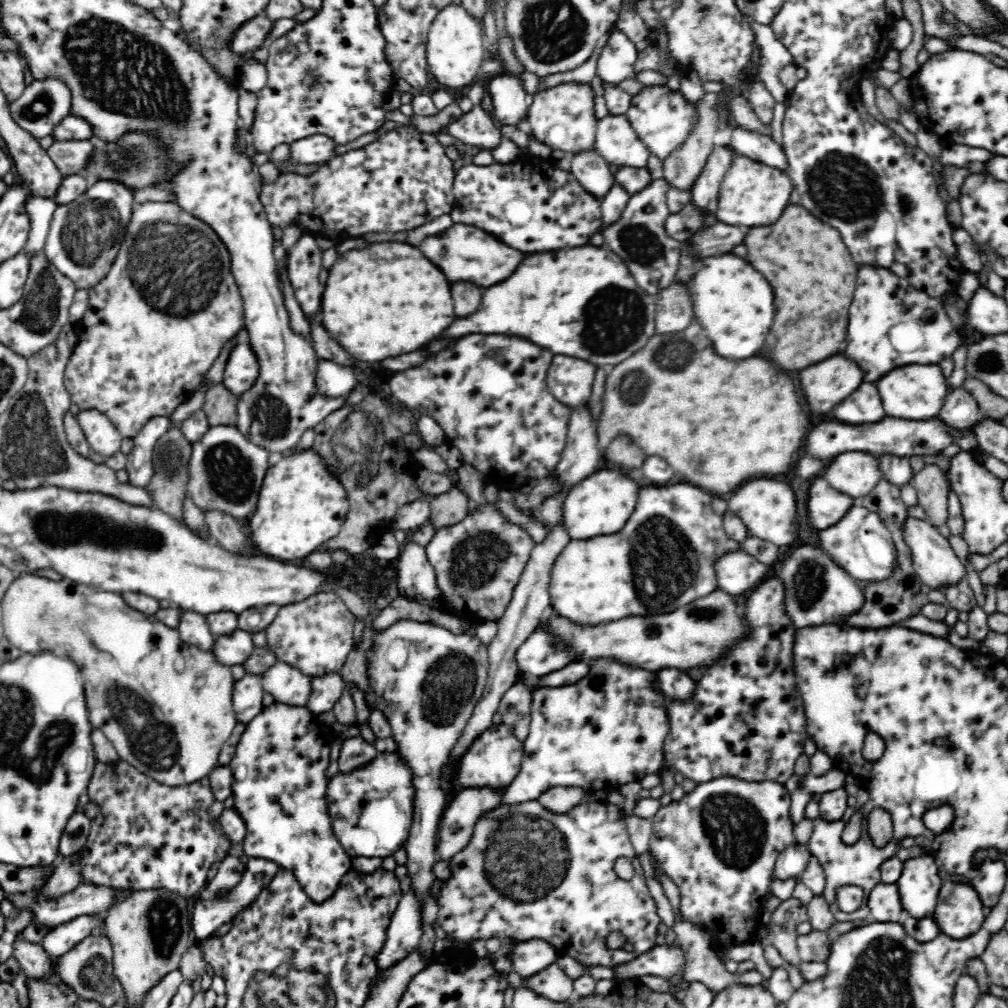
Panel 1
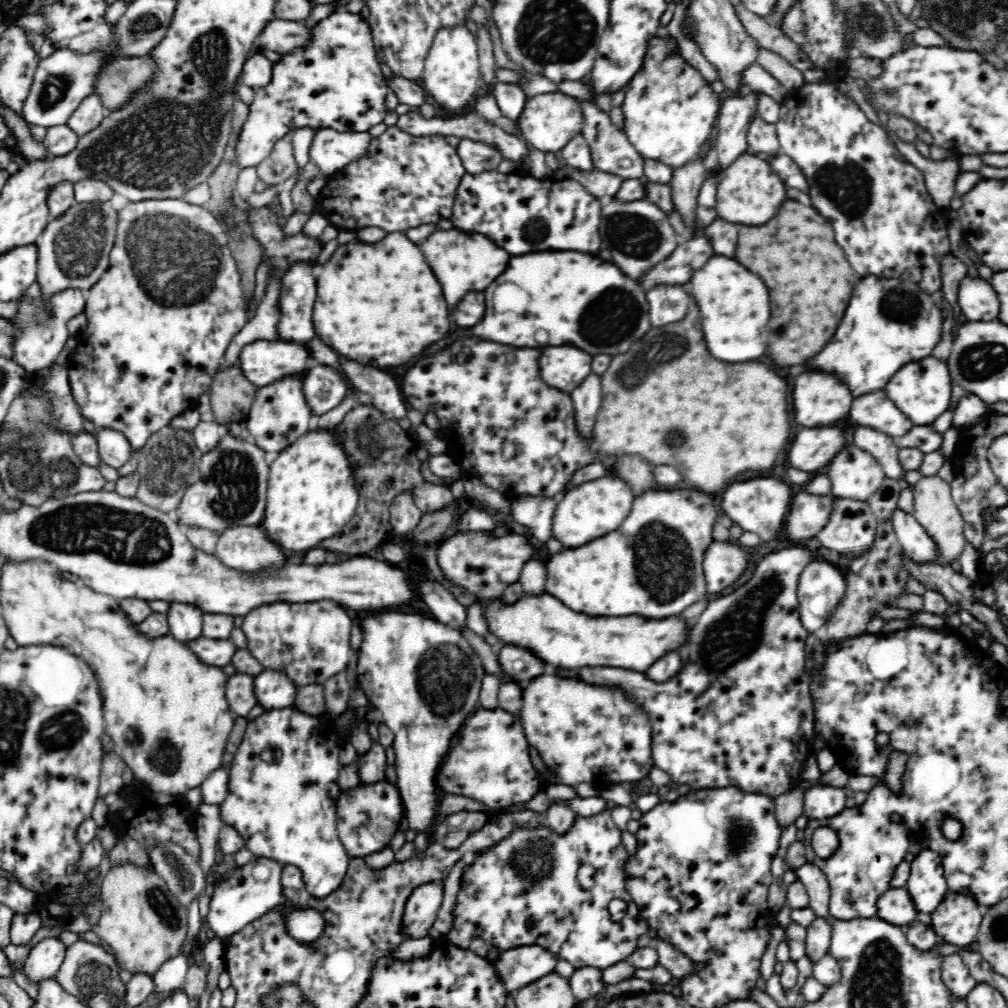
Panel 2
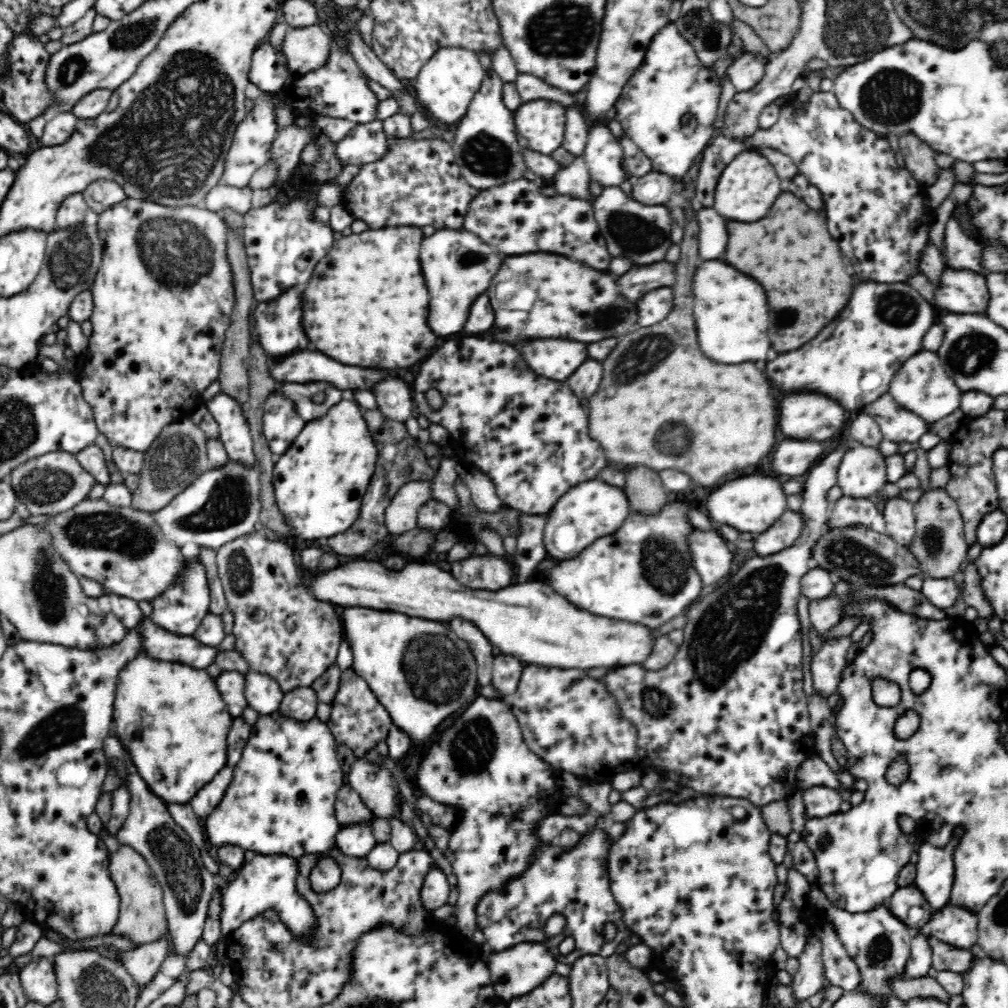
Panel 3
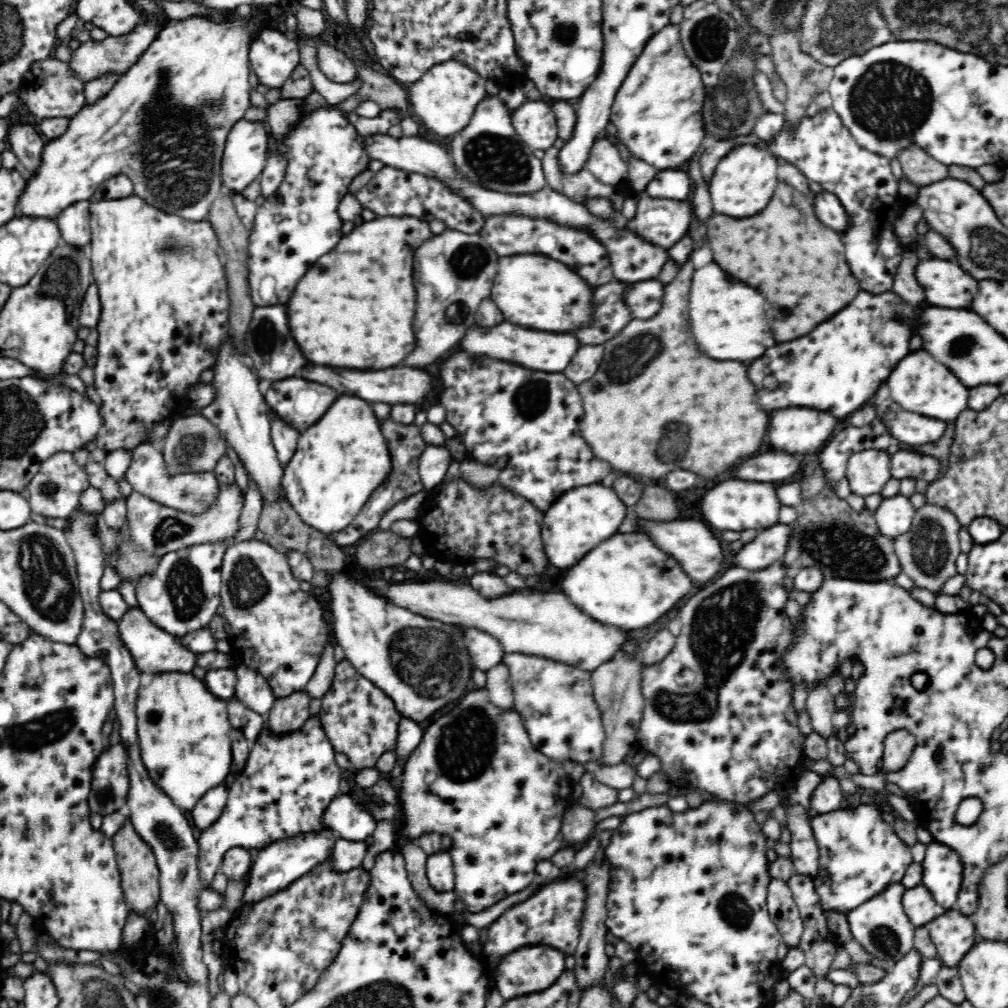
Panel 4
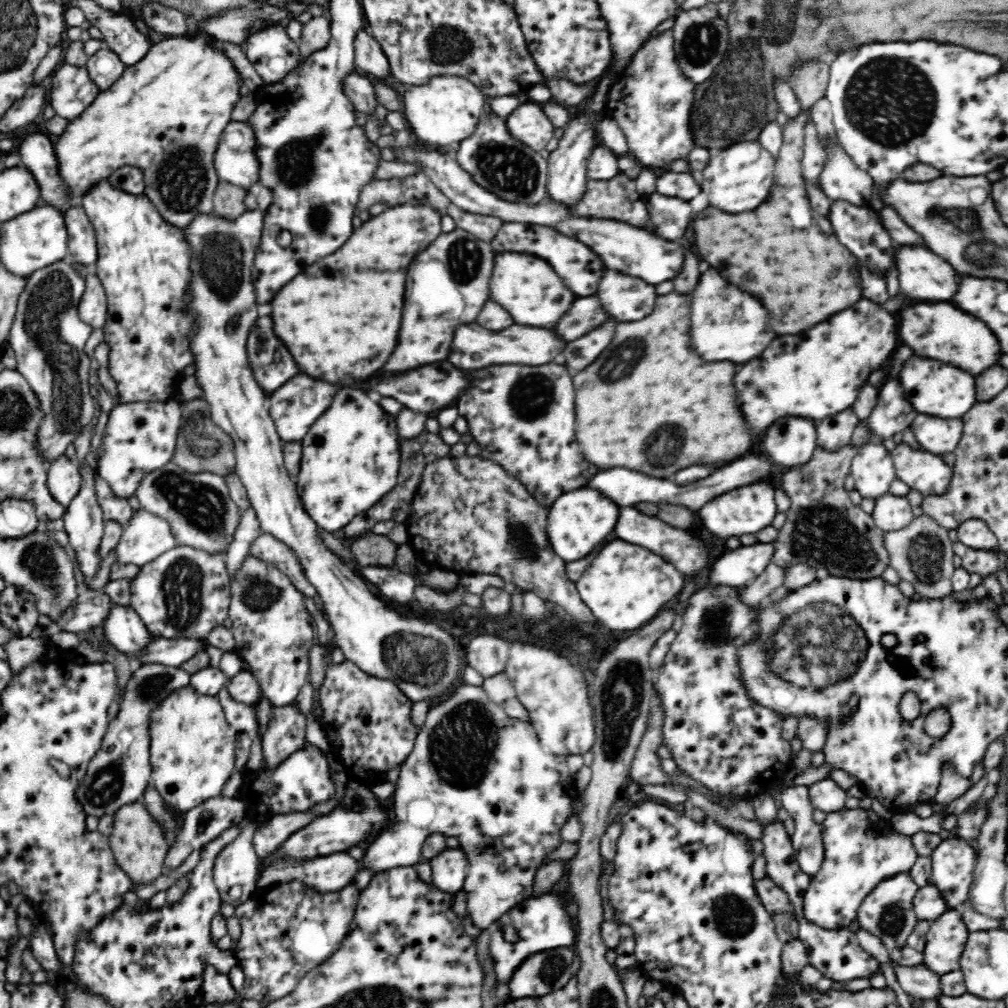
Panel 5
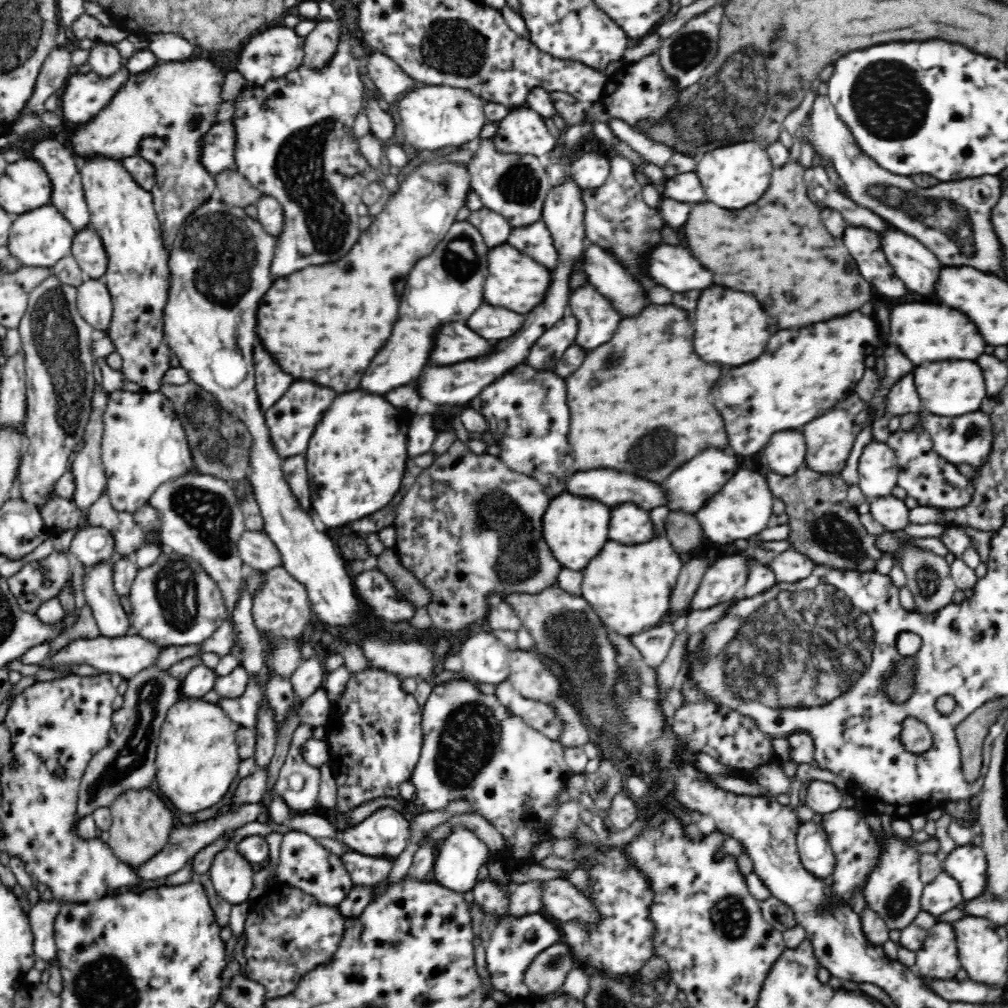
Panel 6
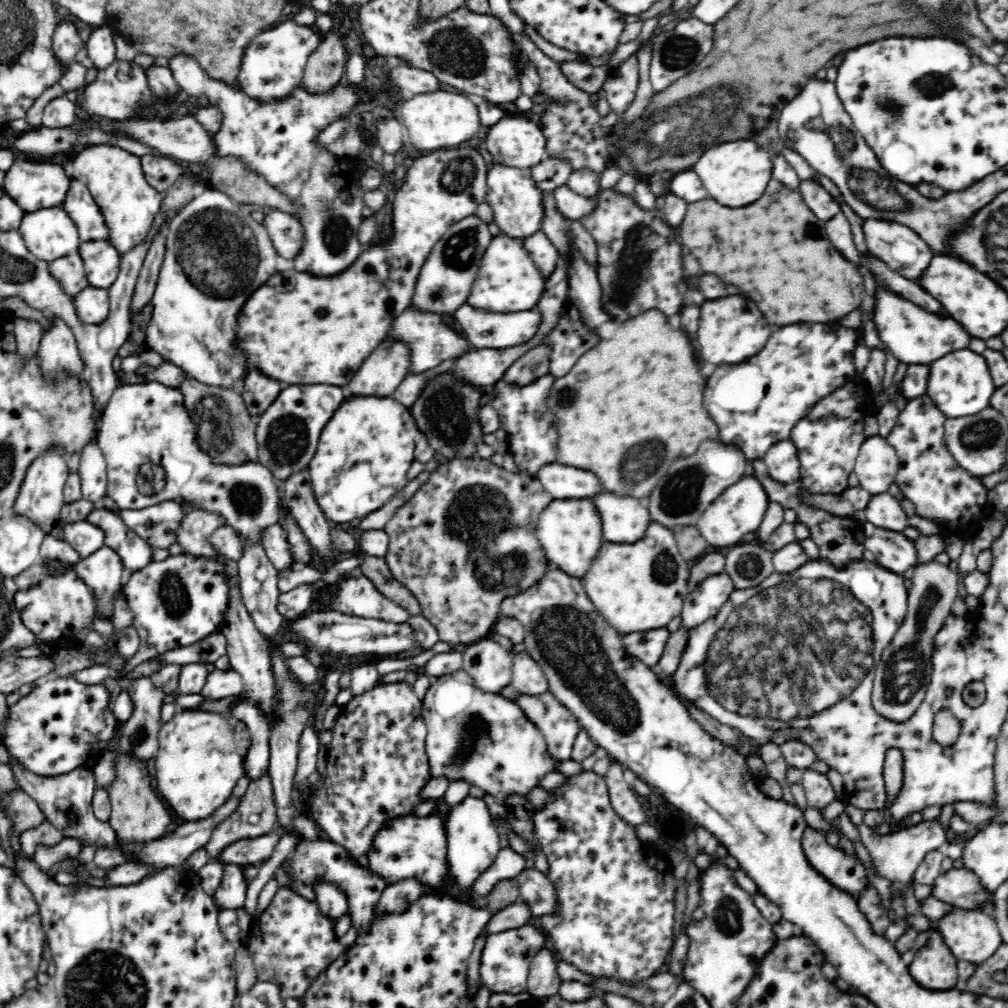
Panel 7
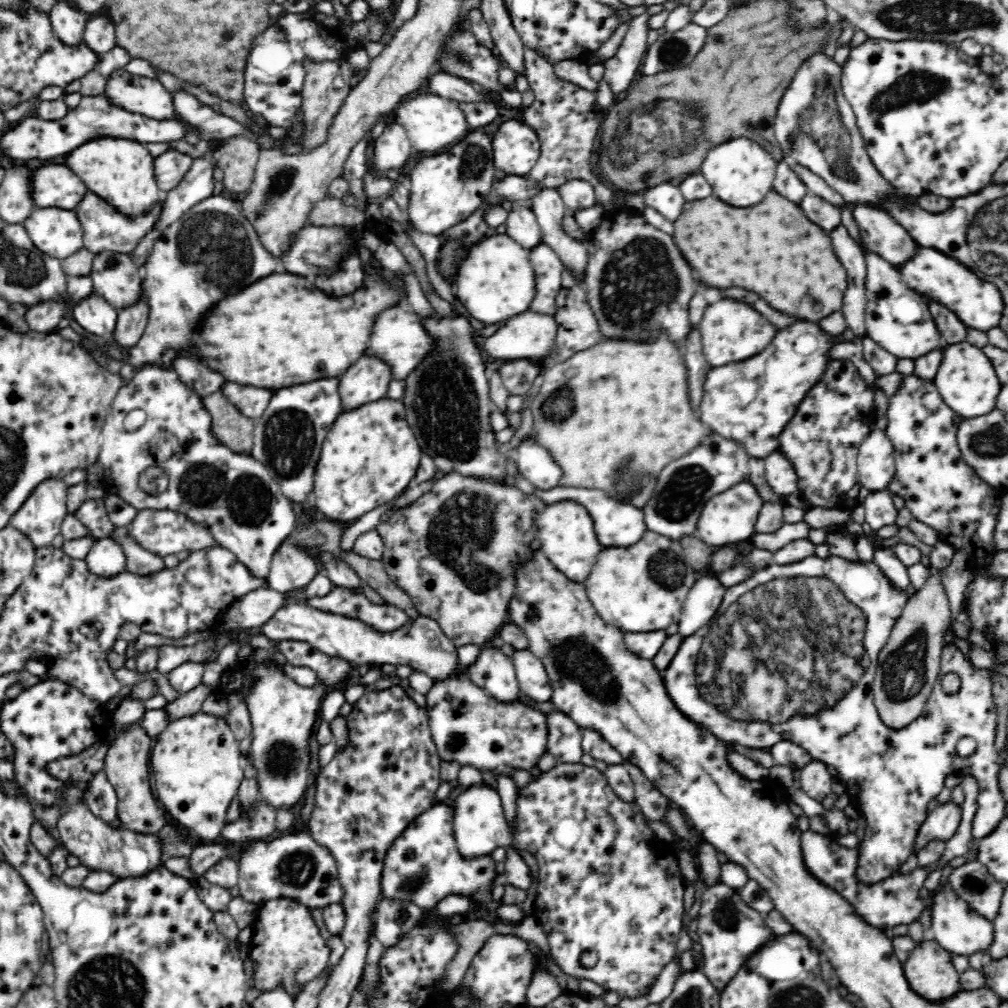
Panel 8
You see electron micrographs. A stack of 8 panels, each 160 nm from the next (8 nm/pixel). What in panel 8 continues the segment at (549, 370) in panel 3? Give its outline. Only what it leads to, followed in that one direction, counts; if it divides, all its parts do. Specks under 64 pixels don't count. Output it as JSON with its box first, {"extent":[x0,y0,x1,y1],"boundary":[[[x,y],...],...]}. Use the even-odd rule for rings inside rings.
{"extent":[365,303,437,379],"boundary":[[[406,303],[398,304],[386,312],[382,312],[374,323],[373,333],[371,334],[370,346],[365,354],[375,354],[382,360],[386,360],[392,366],[394,379],[406,378],[430,352],[437,350],[435,338],[429,336],[425,330],[423,319],[409,308]]]}

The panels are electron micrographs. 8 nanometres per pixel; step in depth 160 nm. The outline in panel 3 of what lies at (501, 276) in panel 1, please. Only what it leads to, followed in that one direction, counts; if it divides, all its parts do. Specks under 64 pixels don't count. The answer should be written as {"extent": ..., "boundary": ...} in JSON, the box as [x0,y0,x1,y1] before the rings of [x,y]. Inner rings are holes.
{"extent":[420,229,504,338],"boundary":[[[436,229],[424,238],[420,250],[422,274],[430,290],[430,328],[436,336],[446,338],[464,328],[468,320],[468,308],[472,302],[484,294],[492,282],[504,256],[492,245],[480,239],[477,234],[466,229]]]}

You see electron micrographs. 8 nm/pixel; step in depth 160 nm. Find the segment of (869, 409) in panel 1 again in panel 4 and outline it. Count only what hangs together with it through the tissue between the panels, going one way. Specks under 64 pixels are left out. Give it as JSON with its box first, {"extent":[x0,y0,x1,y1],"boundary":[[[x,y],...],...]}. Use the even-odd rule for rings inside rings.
{"extent":[872,386,946,447],"boundary":[[[880,386],[872,400],[877,418],[888,427],[888,433],[895,444],[905,442],[912,447],[936,442],[946,430],[946,422],[922,414],[902,410],[897,402],[890,398],[888,386]]]}

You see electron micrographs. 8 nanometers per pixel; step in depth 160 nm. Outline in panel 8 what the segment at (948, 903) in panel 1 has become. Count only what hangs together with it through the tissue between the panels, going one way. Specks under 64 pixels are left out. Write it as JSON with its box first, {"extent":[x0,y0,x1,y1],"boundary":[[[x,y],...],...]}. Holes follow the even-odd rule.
{"extent":[903,939,963,1003],"boundary":[[[935,939],[918,942],[903,962],[912,990],[934,1003],[960,992],[963,989],[960,985],[960,973],[953,965],[952,955]]]}

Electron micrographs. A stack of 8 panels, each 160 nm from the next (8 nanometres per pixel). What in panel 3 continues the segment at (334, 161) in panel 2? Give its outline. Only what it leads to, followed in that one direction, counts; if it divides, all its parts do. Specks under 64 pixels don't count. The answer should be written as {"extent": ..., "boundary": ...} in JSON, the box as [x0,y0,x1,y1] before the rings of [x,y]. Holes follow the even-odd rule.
{"extent":[334,120,388,166],"boundary":[[[376,120],[370,124],[356,125],[335,144],[334,155],[343,166],[362,166],[384,158],[388,151],[384,121]]]}

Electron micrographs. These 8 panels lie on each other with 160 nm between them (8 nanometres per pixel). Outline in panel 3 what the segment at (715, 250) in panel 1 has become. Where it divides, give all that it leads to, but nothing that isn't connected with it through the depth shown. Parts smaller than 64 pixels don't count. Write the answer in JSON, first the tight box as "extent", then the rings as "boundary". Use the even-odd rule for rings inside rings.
{"extent":[616,259,677,300],"boundary":[[[662,259],[658,262],[650,263],[647,265],[635,265],[630,268],[628,272],[616,277],[617,283],[619,284],[620,292],[628,297],[628,300],[638,300],[642,298],[644,294],[651,290],[663,287],[672,286],[677,279],[677,262],[670,263],[666,259]]]}

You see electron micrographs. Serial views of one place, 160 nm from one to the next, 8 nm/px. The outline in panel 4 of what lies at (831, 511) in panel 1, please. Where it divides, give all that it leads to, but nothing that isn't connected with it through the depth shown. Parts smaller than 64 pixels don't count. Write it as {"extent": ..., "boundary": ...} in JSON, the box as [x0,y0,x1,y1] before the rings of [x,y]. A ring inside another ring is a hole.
{"extent":[736,524,792,570],"boundary":[[[774,524],[772,528],[768,530],[762,530],[758,532],[755,538],[747,542],[738,552],[736,556],[736,564],[749,568],[750,570],[760,570],[760,568],[768,568],[772,562],[780,561],[786,552],[791,532],[792,525],[788,524]]]}

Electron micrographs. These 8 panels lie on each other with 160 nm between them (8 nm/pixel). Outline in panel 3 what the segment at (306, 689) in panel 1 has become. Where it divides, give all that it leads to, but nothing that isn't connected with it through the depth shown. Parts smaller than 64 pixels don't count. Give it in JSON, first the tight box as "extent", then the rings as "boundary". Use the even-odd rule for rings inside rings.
{"extent":[245,670,284,715],"boundary":[[[251,670],[245,674],[245,695],[250,707],[270,715],[279,710],[284,692],[275,678]]]}

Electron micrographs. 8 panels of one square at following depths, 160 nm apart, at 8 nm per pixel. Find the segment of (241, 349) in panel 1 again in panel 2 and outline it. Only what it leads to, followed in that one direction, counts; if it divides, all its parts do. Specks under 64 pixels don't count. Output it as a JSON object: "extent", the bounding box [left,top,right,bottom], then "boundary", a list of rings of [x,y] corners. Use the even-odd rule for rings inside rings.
{"extent":[237,340,310,388],"boundary":[[[284,340],[254,341],[242,347],[237,362],[242,375],[256,388],[266,387],[282,376],[296,372],[307,372],[310,352],[298,344],[288,344]]]}

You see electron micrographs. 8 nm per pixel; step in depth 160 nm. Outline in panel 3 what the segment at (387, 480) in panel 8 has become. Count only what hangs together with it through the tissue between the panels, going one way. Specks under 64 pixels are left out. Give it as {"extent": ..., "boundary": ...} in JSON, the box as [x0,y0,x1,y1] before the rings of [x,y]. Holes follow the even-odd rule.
{"extent":[272,399,378,541],"boundary":[[[342,399],[324,416],[307,422],[288,450],[276,457],[272,486],[276,505],[284,514],[284,523],[292,531],[290,538],[321,541],[322,538],[327,539],[348,530],[358,518],[378,456],[376,445],[370,437],[370,430],[366,428],[366,421],[360,410],[362,408],[358,403]]]}

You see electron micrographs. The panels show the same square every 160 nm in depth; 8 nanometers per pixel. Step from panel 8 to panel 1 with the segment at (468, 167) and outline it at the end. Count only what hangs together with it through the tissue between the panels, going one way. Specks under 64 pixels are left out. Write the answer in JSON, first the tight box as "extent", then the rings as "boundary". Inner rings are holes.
{"extent":[322,241,454,362],"boundary":[[[386,241],[342,254],[330,268],[322,298],[326,330],[348,354],[366,362],[414,352],[454,320],[450,282],[418,248],[402,242]]]}

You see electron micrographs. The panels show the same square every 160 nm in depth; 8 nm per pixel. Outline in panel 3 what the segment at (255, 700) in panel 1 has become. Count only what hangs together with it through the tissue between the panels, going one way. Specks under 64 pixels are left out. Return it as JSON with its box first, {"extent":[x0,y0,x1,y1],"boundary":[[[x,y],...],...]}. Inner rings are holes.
{"extent":[216,671,249,719],"boundary":[[[224,671],[216,677],[216,684],[229,714],[233,719],[241,717],[249,706],[245,695],[245,675],[238,671]]]}

